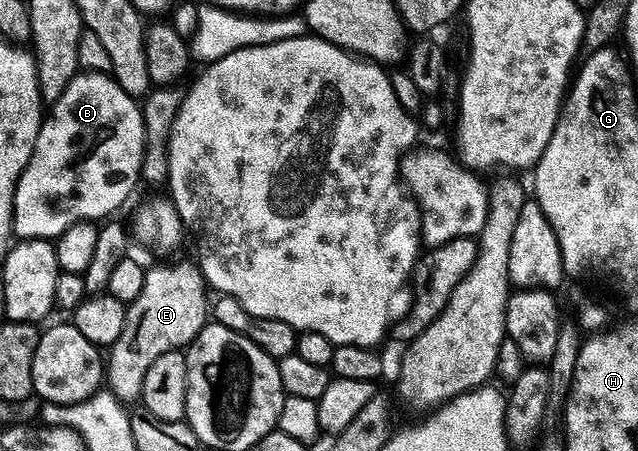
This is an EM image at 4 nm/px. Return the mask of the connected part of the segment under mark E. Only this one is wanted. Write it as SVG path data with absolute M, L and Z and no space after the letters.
M194 261L147 270L145 288L137 300L126 303L127 315L121 336L105 354L105 386L122 404L138 403L143 393L145 372L161 352L183 350L209 321L209 287Z

